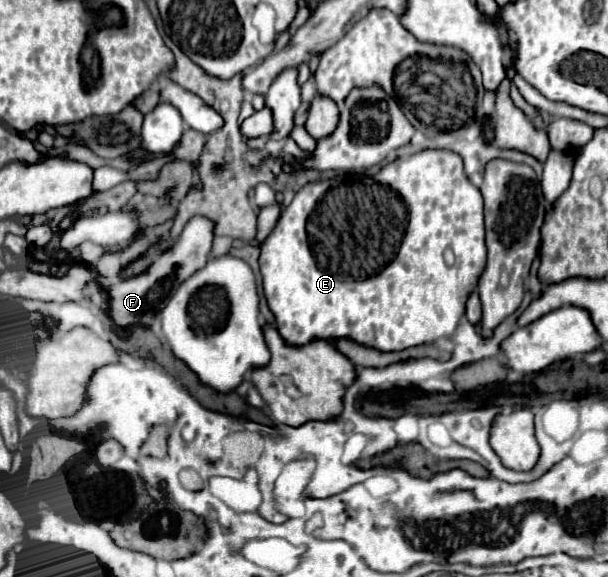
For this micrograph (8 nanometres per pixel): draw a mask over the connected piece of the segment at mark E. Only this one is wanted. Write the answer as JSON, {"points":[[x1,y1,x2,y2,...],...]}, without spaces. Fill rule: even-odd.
{"points":[[421,151,407,159,397,159,385,165,377,175,363,177,361,175,341,175,333,181,309,183,305,185,293,199,293,203,281,213,275,229,263,241,261,247,261,275,263,275,263,289,269,303,269,309,275,313,275,325,281,337,291,345,307,345,313,339,337,339,349,337,361,345,375,347,379,351,401,351,413,345,423,345,435,339,449,339,455,333,455,327,465,311,465,301,469,293,475,289,477,279,485,267,485,229,483,229,483,197,477,187,473,187,463,173,463,161,453,151],[451,247,455,253,455,263,449,267,443,261,443,249]]}

